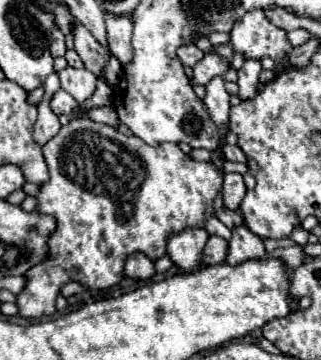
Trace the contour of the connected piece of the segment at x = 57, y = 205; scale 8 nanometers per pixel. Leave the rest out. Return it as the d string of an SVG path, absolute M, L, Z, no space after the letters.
M70 119L70 123L64 125L60 129L60 133L56 137L52 137L42 147L42 151L44 151L44 159L48 163L50 179L40 185L40 191L36 195L36 201L38 201L36 211L44 213L44 215L52 215L56 219L56 231L50 233L50 237L48 237L48 257L46 257L46 261L42 261L40 265L34 265L34 269L28 269L26 275L24 275L26 285L24 285L22 293L16 299L16 305L18 305L20 317L26 317L26 319L40 319L44 315L54 315L56 313L56 297L58 297L62 285L68 283L68 281L78 281L78 283L86 285L88 289L108 289L108 287L120 283L122 273L124 273L124 261L126 261L128 255L140 251L152 261L166 255L166 243L174 233L180 233L180 231L190 229L190 227L204 227L206 225L206 219L214 213L214 199L216 199L216 195L222 187L222 171L212 161L194 161L186 153L182 153L176 143L162 143L158 147L146 145L140 137L134 137L134 135L128 137L128 135L120 133L118 129L114 129L114 127L108 127L104 123L96 123L96 121L90 121L90 119Z

